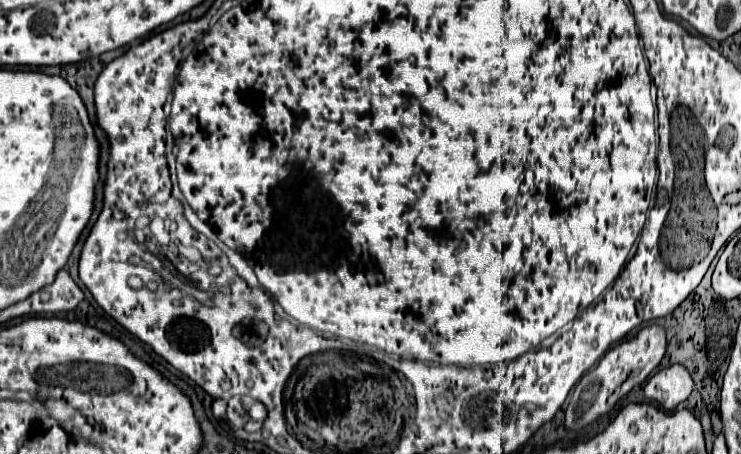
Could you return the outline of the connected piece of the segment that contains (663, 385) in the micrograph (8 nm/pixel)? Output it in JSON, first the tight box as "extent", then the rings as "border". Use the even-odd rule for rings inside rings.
{"extent":[644,366,692,410],"border":[[[670,366],[656,372],[644,386],[644,396],[650,402],[660,404],[664,410],[674,410],[692,392],[692,378],[684,366]]]}

